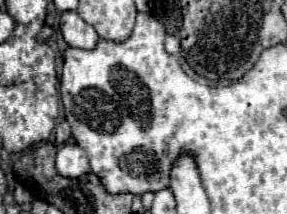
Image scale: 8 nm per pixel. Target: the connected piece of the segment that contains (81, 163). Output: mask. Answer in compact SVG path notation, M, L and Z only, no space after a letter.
M66 142L66 144L58 146L56 170L64 178L78 178L82 174L88 174L90 164L88 164L86 152L74 142Z

